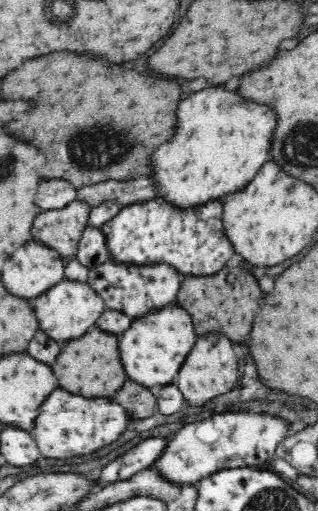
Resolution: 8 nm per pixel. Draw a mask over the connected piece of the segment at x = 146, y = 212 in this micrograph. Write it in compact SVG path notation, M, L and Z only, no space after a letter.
M158 195L148 201L121 206L120 211L104 223L102 232L106 236L110 258L114 261L135 265L167 263L182 276L214 275L234 255L234 247L224 235L220 217L220 201L210 201L188 211Z

